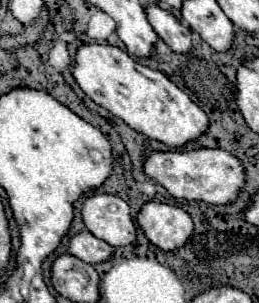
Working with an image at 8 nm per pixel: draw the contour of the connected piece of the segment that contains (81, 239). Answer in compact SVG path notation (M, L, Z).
M81 231L75 237L71 237L69 251L77 259L81 259L85 263L91 263L91 265L103 263L113 255L113 247L109 243L97 239L95 235L91 235L89 231Z

